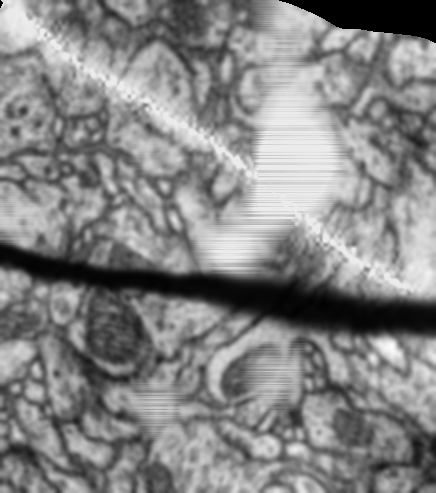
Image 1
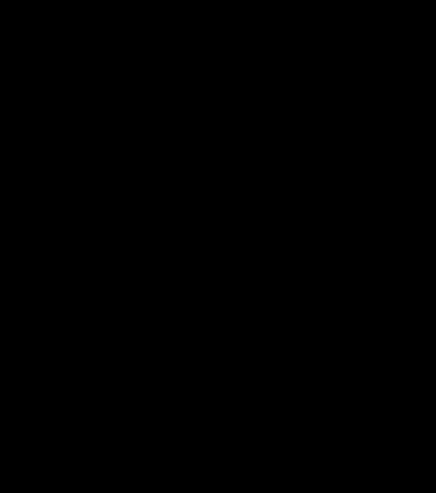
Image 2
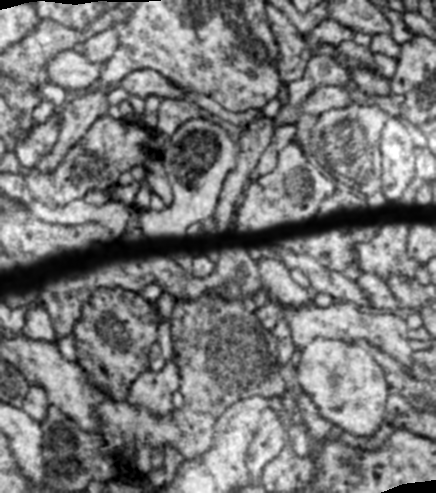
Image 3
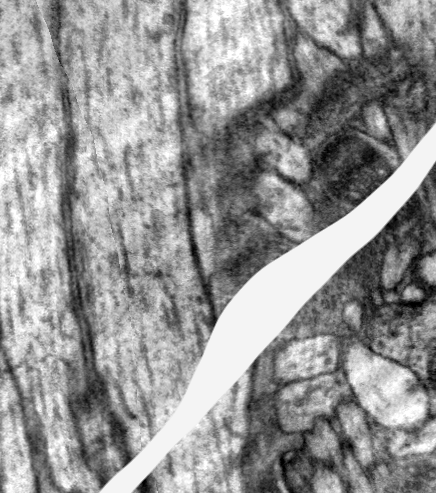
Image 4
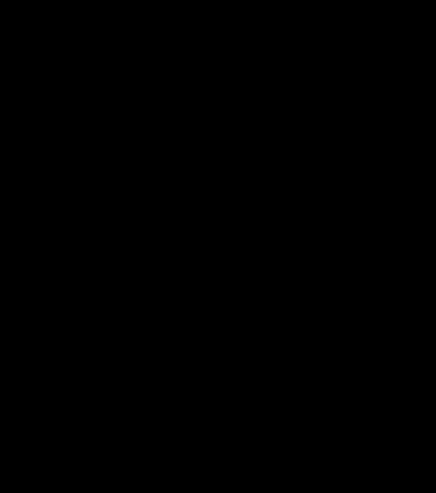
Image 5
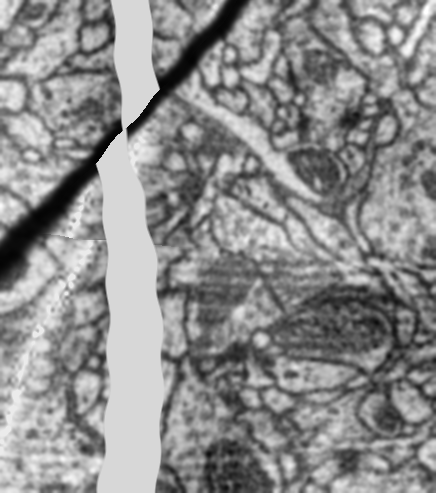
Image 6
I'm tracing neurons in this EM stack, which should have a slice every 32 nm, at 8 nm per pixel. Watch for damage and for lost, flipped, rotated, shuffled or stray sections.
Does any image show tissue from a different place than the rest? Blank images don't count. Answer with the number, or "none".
4

